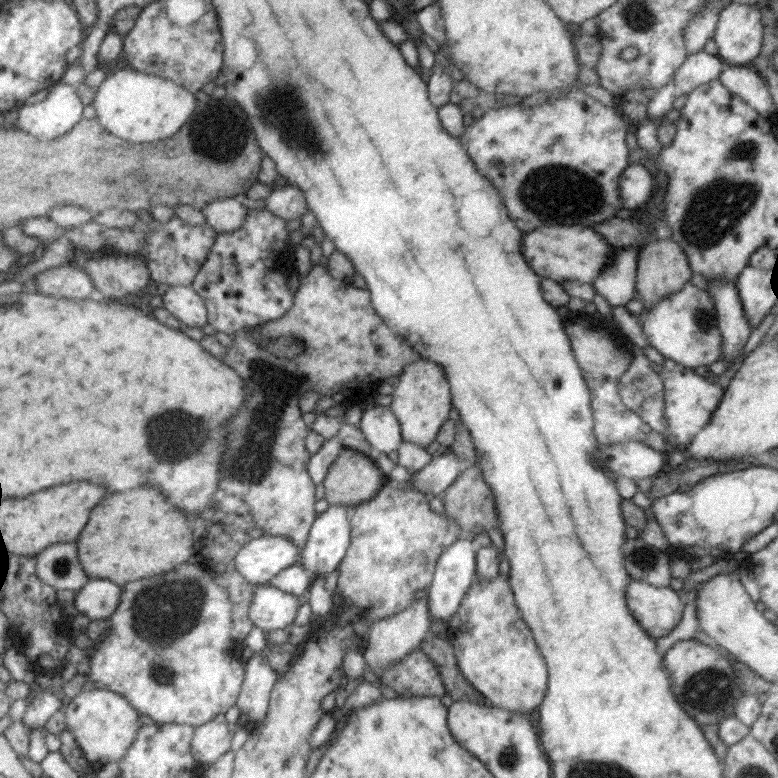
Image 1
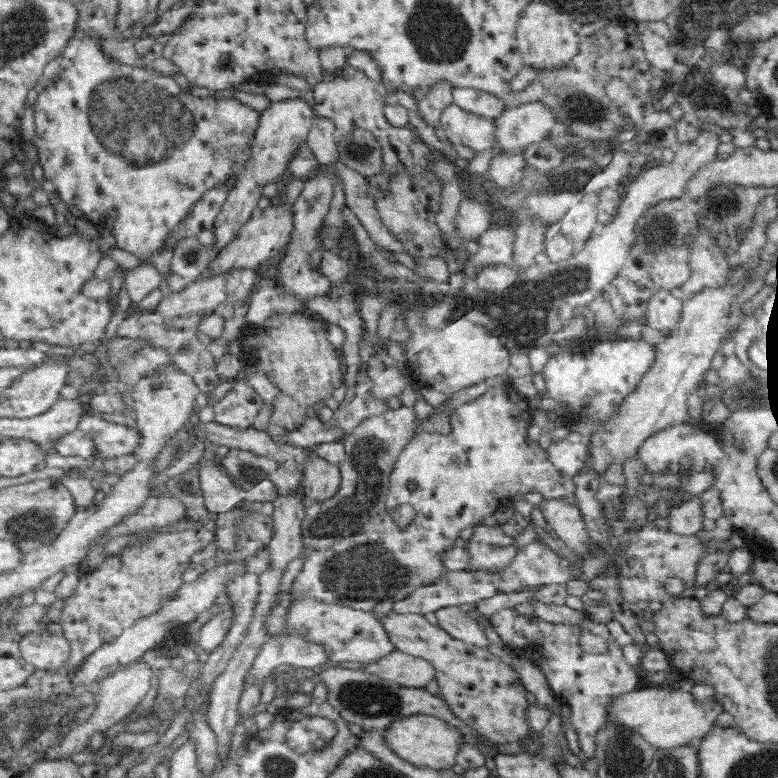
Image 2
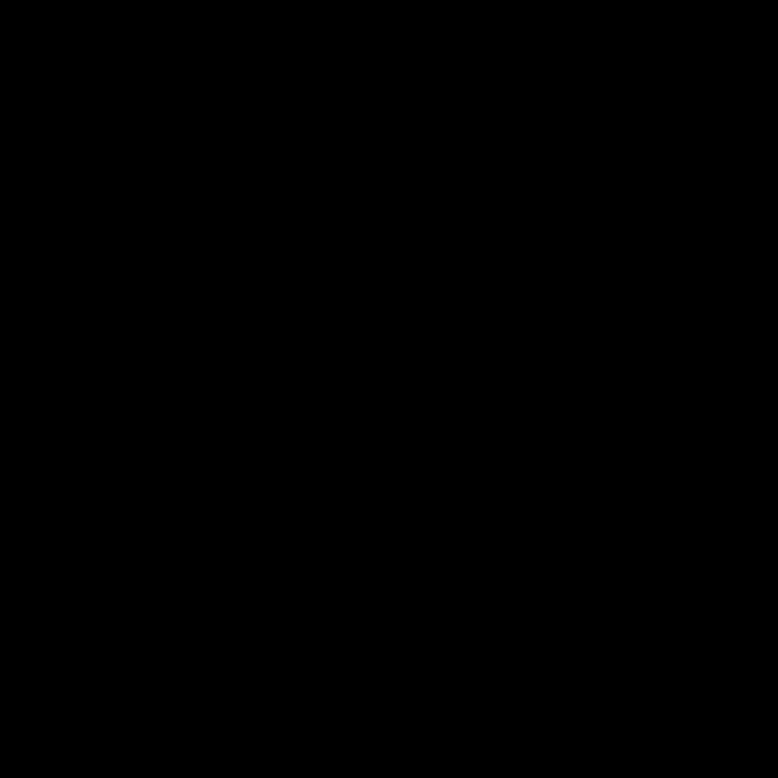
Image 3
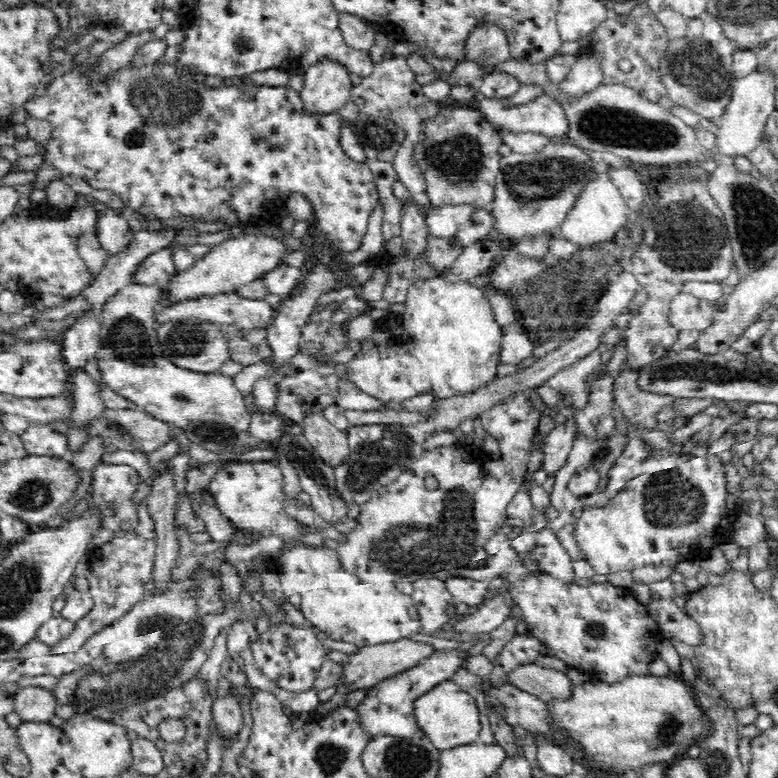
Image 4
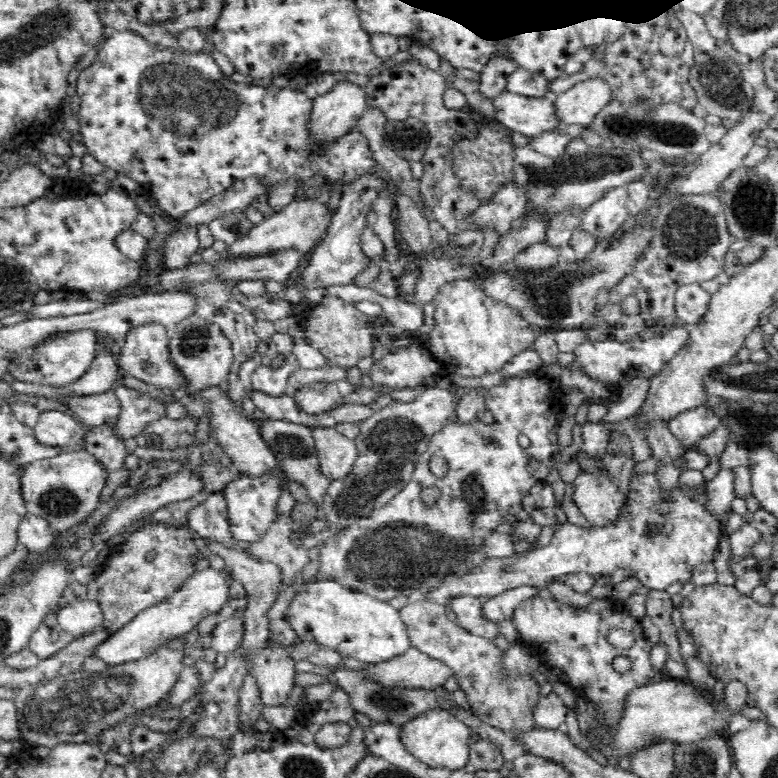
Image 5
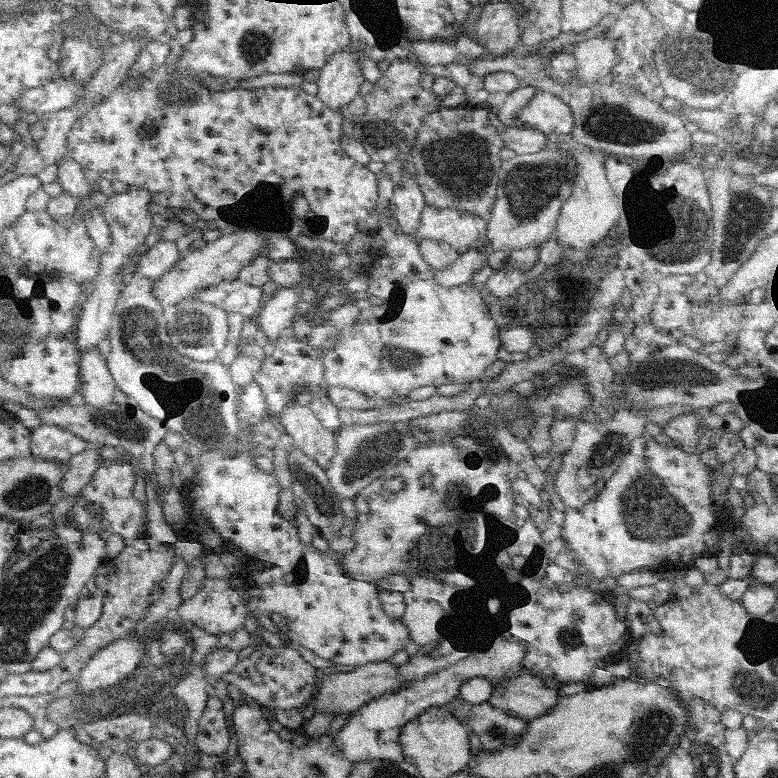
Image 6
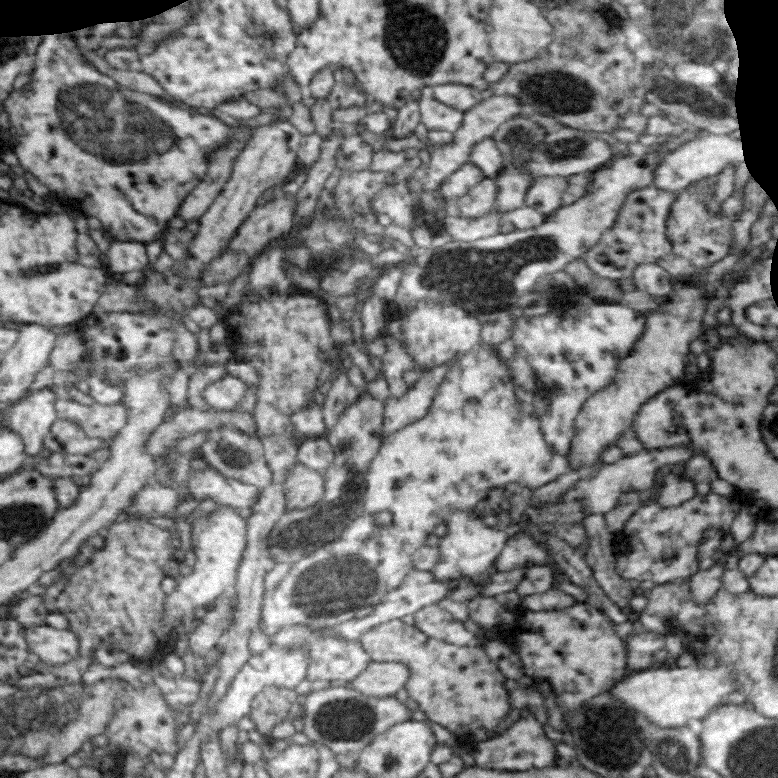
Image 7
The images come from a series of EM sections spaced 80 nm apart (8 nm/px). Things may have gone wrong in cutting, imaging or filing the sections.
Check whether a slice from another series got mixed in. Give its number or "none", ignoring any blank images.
1

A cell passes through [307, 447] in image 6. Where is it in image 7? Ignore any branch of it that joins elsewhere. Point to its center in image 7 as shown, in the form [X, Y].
[305, 488]

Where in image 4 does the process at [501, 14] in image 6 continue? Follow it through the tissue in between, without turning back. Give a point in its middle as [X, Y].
[487, 48]

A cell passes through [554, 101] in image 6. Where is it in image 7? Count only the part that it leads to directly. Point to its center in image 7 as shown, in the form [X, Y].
[437, 117]

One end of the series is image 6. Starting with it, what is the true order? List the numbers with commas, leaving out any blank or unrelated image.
6, 4, 5, 2, 7

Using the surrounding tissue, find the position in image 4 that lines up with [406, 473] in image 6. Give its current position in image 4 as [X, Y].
[409, 482]

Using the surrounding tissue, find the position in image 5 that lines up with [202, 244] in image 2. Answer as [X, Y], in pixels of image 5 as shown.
[246, 216]

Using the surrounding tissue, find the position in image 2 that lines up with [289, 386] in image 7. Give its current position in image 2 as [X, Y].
[296, 405]

